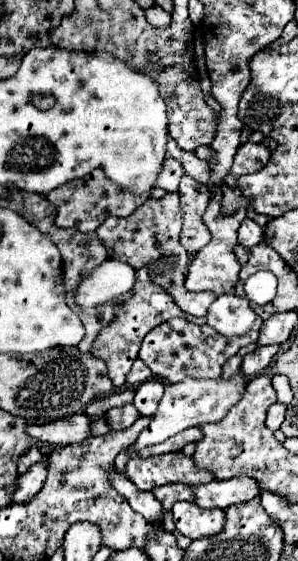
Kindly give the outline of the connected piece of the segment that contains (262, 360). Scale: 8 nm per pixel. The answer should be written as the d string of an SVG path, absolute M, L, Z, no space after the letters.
M278 345L258 347L254 353L250 353L250 355L246 355L246 357L242 359L240 371L246 373L246 377L256 377L258 373L262 373L262 371L270 365L270 361L272 361L274 355L278 353L278 349L280 349Z

